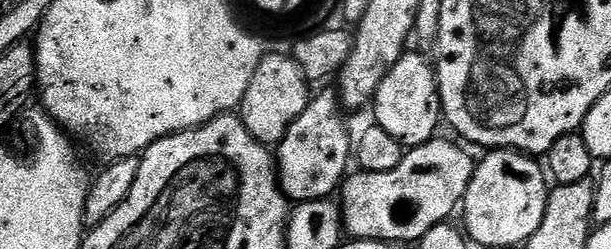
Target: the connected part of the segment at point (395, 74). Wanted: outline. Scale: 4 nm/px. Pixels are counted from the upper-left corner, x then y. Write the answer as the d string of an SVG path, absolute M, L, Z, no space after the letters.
M413 50L406 51L395 62L395 66L391 66L386 72L383 82L379 82L379 90L373 96L371 101L371 109L373 108L373 116L376 127L387 130L387 134L391 134L391 138L395 138L395 142L401 144L402 149L408 150L423 146L427 141L434 139L438 135L437 127L442 127L443 113L441 110L441 92L437 88L437 74L432 63L429 64Z

